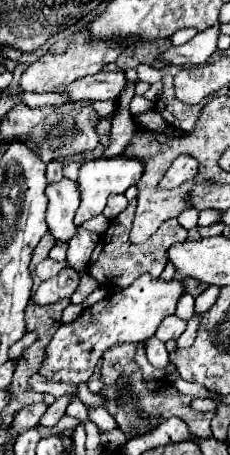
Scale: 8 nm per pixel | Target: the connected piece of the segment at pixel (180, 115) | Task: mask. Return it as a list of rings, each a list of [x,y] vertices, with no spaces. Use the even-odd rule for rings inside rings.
[[[166,66],[164,78],[162,78],[162,98],[156,100],[156,112],[162,114],[162,118],[168,122],[168,126],[174,126],[178,130],[192,130],[200,110],[194,106],[186,106],[174,96],[174,76],[178,72],[178,66]]]

